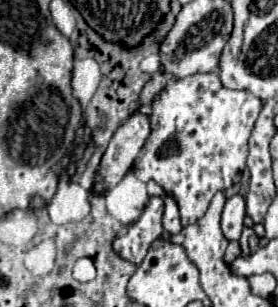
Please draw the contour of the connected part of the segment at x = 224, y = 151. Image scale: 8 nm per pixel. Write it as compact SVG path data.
M196 73L168 85L152 99L150 137L138 155L132 173L140 181L154 179L178 203L182 227L196 223L216 191L240 183L246 167L248 137L262 109L250 91L226 89L218 73Z

